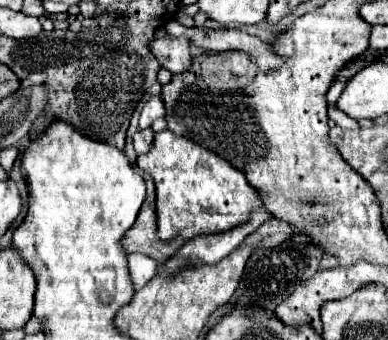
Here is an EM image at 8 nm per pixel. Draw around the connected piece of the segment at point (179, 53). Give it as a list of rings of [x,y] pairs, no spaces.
[[[166,33],[164,37],[150,41],[150,51],[170,73],[184,73],[186,69],[190,69],[192,55],[188,37],[174,37]]]

